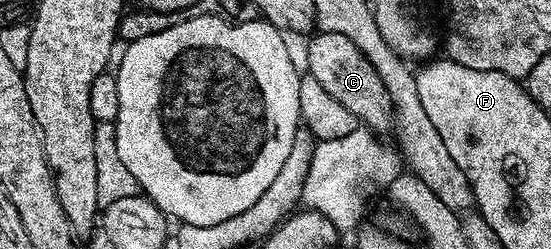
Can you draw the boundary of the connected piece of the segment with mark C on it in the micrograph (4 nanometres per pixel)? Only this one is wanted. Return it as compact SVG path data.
M319 30L310 35L309 41L306 69L320 82L321 88L325 88L325 92L329 92L329 96L344 108L349 108L355 119L371 133L386 135L385 132L394 125L392 101L389 92L385 91L385 84L381 82L381 76L377 74L377 68L365 60L361 48L338 32Z

